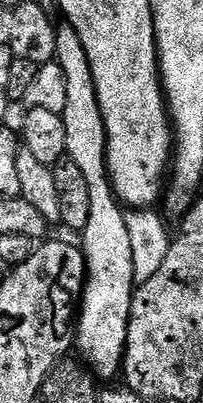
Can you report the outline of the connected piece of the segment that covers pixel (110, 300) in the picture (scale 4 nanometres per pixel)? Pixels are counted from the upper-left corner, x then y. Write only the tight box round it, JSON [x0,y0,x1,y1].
[55,21,135,380]

